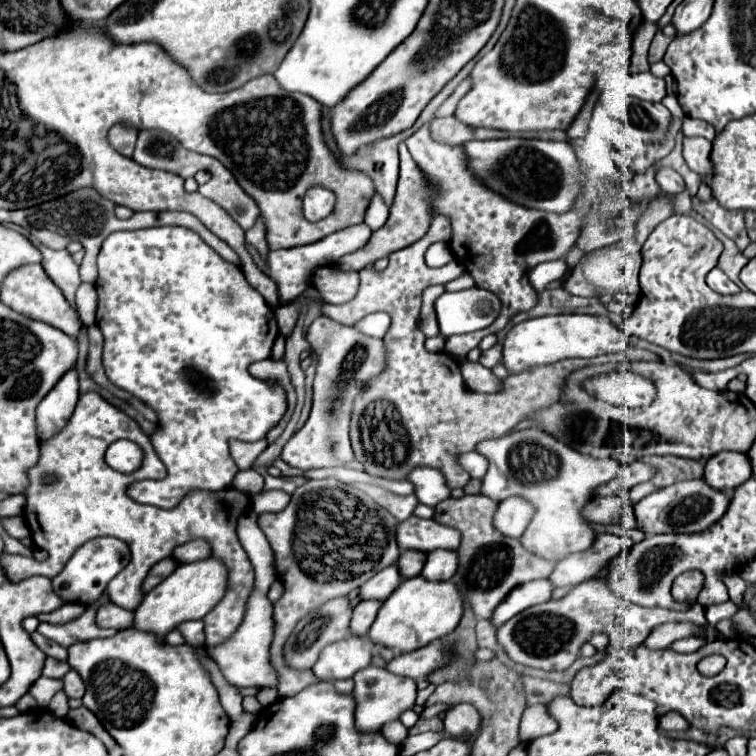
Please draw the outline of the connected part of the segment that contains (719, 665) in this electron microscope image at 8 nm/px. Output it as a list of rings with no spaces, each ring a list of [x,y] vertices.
[[[710,655],[707,658],[703,658],[697,665],[699,672],[704,676],[713,676],[717,674],[719,670],[723,670],[726,660],[721,655]]]

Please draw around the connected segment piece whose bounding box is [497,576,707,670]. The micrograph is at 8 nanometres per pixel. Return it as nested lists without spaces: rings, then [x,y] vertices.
[[[601,576],[581,582],[561,600],[549,600],[519,612],[497,628],[497,640],[513,662],[541,670],[565,670],[577,660],[581,644],[587,642],[595,632],[605,632],[607,636],[623,634],[623,646],[635,648],[649,636],[655,626],[665,622],[693,622],[699,626],[707,624],[705,610],[699,604],[693,604],[685,612],[673,612],[667,608],[643,608],[619,598],[617,594],[611,594],[607,580]]]

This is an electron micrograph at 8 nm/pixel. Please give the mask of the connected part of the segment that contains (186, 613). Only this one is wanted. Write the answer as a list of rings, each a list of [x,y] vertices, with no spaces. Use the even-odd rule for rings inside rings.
[[[209,556],[199,562],[189,562],[179,566],[171,576],[167,576],[159,586],[145,594],[141,606],[135,610],[135,626],[145,632],[153,632],[165,638],[167,632],[177,628],[185,620],[201,620],[209,610],[213,610],[227,590],[227,568],[225,564]]]

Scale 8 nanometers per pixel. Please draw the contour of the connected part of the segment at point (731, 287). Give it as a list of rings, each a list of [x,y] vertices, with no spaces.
[[[713,268],[707,274],[707,284],[719,294],[737,294],[739,292],[739,286],[735,282],[731,282],[727,278],[727,274],[723,274],[723,270],[719,270],[719,268]]]

